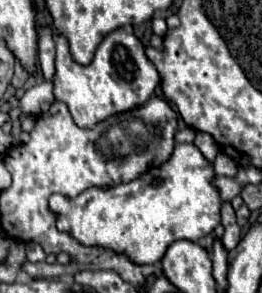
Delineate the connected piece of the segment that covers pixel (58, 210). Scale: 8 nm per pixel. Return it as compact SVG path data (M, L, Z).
M177 144L173 156L159 166L149 166L137 180L129 184L117 184L109 188L87 188L77 198L65 198L63 194L53 194L49 200L51 212L57 216L57 228L67 232L83 246L107 248L117 254L127 256L133 264L155 264L163 258L165 250L175 240L199 240L207 236L219 222L221 198L215 186L211 186L211 178L215 176L213 166L203 158L203 154L195 148L195 144Z

